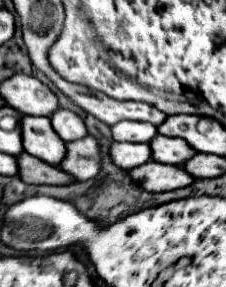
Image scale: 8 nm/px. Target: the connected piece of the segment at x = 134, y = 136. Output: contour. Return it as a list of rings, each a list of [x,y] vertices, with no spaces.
[[[119,122],[111,126],[111,138],[115,142],[151,142],[151,138],[157,136],[157,128],[153,124],[143,122]]]

